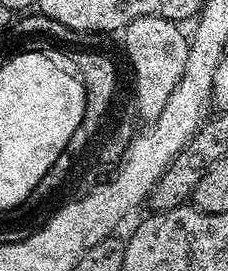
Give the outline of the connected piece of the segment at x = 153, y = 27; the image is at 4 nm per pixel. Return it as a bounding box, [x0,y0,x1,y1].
[117,16,188,118]

